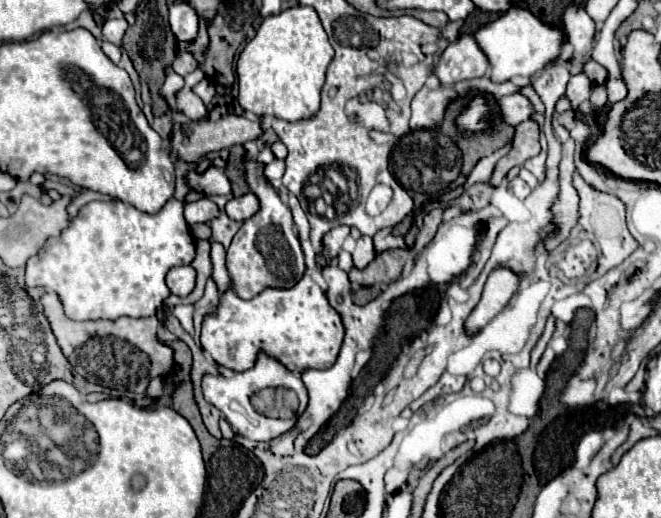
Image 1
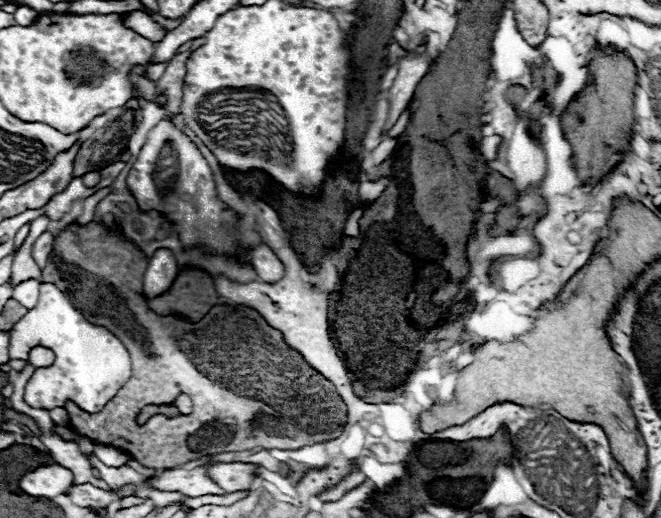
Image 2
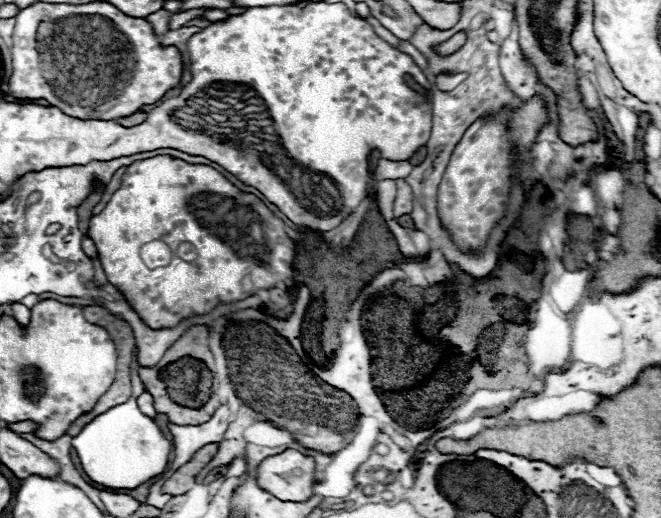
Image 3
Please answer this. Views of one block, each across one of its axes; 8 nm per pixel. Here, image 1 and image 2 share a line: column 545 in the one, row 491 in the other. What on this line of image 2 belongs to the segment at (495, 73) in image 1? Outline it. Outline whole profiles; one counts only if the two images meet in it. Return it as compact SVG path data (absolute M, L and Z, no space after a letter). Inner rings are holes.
M52 464L52 466L42 466L34 472L28 472L20 478L20 490L26 492L28 496L36 498L56 498L58 494L66 494L68 488L74 484L74 476L68 468Z

